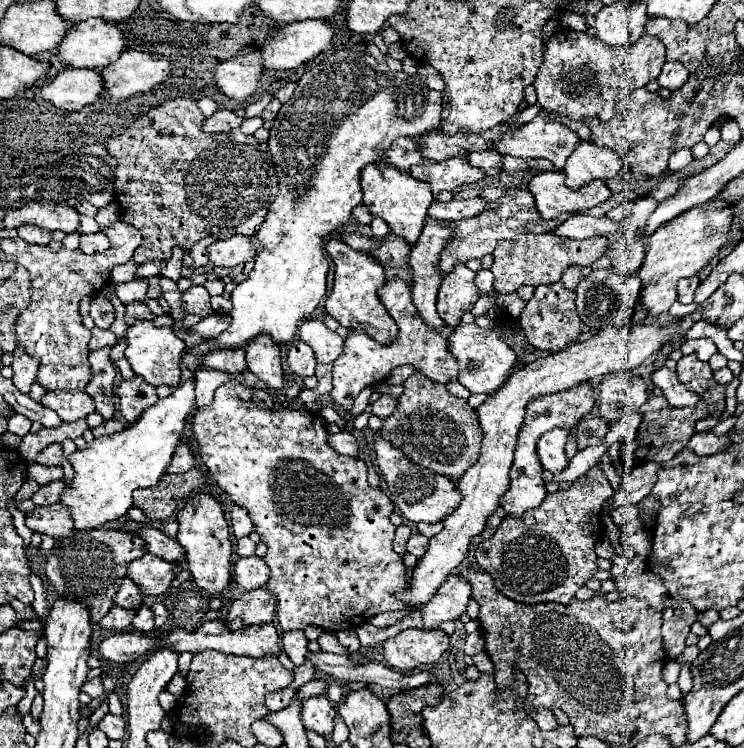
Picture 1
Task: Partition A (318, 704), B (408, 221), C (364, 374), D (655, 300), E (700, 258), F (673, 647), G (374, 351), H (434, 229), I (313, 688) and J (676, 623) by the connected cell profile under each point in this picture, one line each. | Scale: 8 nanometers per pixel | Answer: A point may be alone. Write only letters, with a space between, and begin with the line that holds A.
A
B
C G
D E
F J
H
I

